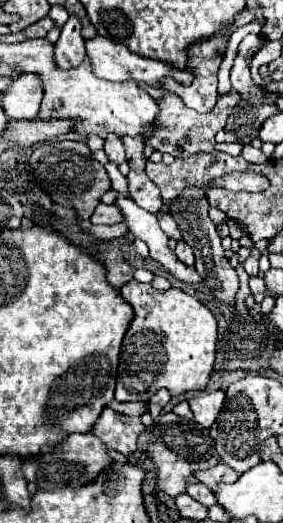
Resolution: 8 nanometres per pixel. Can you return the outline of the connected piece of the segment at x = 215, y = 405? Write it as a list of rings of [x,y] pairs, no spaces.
[[[198,391],[188,399],[188,403],[194,413],[194,421],[202,427],[210,427],[224,405],[224,391]]]

